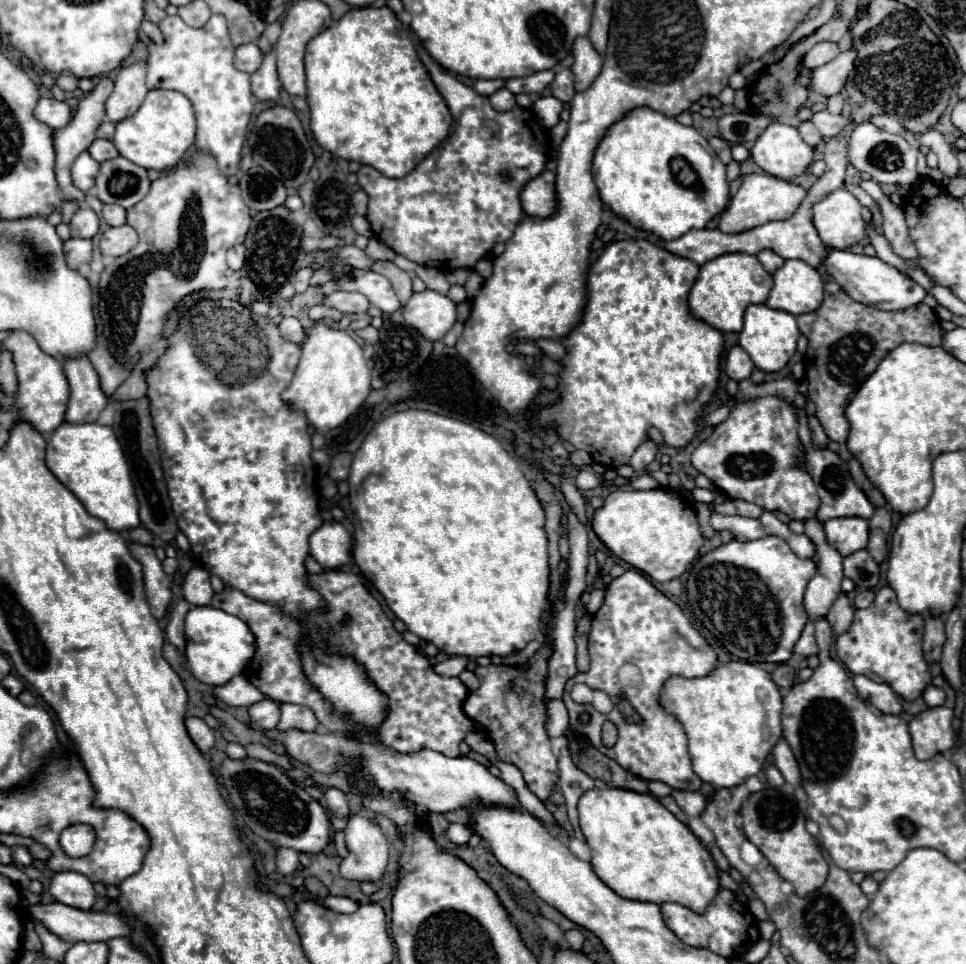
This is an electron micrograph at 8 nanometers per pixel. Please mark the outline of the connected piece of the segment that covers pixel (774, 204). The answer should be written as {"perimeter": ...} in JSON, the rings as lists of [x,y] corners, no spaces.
{"perimeter":[[[748,174],[740,190],[732,198],[728,210],[722,214],[718,228],[722,232],[736,234],[736,232],[744,232],[756,226],[764,226],[768,224],[768,220],[788,220],[794,214],[794,210],[800,206],[800,202],[804,200],[804,196],[806,196],[806,190],[788,180],[780,180],[770,174]]]}

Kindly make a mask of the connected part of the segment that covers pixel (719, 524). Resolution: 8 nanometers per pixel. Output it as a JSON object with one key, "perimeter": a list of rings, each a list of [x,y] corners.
{"perimeter":[[[712,514],[710,524],[712,524],[712,528],[716,528],[716,532],[722,532],[722,530],[732,532],[736,540],[758,540],[758,538],[766,536],[766,532],[762,530],[760,522],[754,520],[754,518]]]}

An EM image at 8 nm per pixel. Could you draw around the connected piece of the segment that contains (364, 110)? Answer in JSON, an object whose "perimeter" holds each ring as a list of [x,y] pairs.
{"perimeter":[[[366,6],[346,12],[334,26],[326,28],[308,42],[304,64],[310,130],[316,142],[330,154],[368,164],[390,178],[400,178],[408,174],[420,160],[424,160],[430,150],[434,150],[448,136],[452,124],[448,106],[416,54],[412,32],[396,18],[388,6]]]}

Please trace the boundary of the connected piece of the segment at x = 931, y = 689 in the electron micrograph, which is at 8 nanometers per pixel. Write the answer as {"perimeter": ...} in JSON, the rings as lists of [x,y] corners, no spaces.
{"perimeter":[[[930,684],[930,686],[924,690],[924,702],[926,702],[930,708],[942,706],[944,700],[946,700],[946,696],[944,696],[944,690],[942,690],[942,688],[936,688],[936,686]]]}

